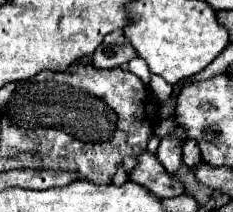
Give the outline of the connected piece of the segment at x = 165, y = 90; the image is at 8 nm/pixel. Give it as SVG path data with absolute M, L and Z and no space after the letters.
M152 76L148 88L150 88L152 96L154 96L158 102L166 102L166 100L172 96L172 92L174 92L174 86L172 86L172 84L166 84L160 76Z

